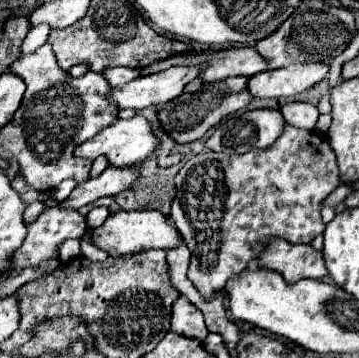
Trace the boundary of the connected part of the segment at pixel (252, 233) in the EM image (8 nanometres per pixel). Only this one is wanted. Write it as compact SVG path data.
M286 124L282 134L278 136L278 140L264 148L264 150L250 150L246 154L222 154L222 152L200 152L196 156L192 156L182 168L180 172L176 174L174 178L174 186L176 186L176 198L172 200L172 206L170 206L170 218L174 222L174 226L178 228L178 232L182 234L188 250L192 252L192 262L190 262L190 278L192 282L202 290L202 294L210 294L210 290L224 290L224 284L228 282L230 274L238 274L242 272L250 262L258 260L258 256L266 250L266 238L284 238L292 244L310 244L314 236L322 234L324 230L324 222L320 218L320 208L324 204L324 200L330 196L330 192L334 188L338 188L340 184L340 178L338 178L338 166L336 166L336 158L334 158L334 152L330 150L330 144L326 140L326 136L320 136L316 134L314 130L302 130L302 128L296 128L296 126L290 126Z

